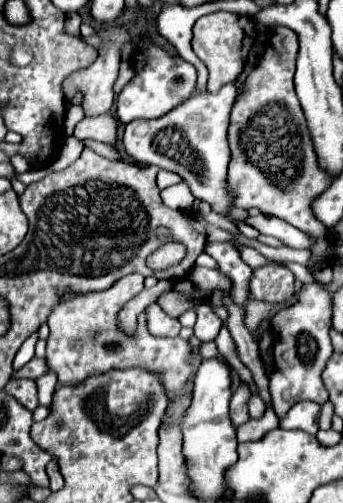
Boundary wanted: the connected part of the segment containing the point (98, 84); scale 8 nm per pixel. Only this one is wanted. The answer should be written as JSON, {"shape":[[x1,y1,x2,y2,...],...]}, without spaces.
{"shape":[[121,25,121,27,115,27,115,29,101,29,99,35,107,39,107,45,103,45,103,49,99,51,97,59,85,67,85,69,79,69,75,73,71,73,65,81,62,83,62,92,66,100,66,109,71,107,71,99,77,91,83,93,83,111,85,111,85,117,95,117,95,115,103,115,111,109,113,105,113,83,117,79,117,71,119,71,119,61,121,61,121,45,125,41,129,41,129,35,127,35,127,29,129,25]]}

